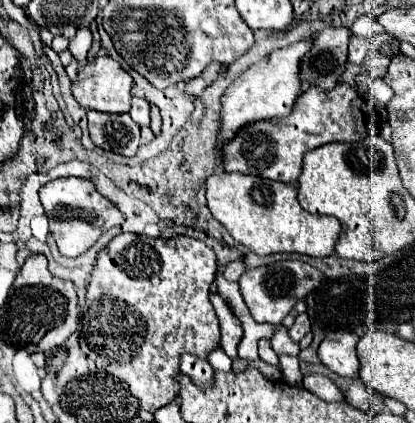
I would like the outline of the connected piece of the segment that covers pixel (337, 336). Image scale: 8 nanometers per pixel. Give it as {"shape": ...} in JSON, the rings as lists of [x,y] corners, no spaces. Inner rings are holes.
{"shape":[[[333,331],[319,345],[319,359],[327,369],[341,377],[357,377],[359,375],[359,359],[357,359],[357,343],[359,337],[349,331]]]}

